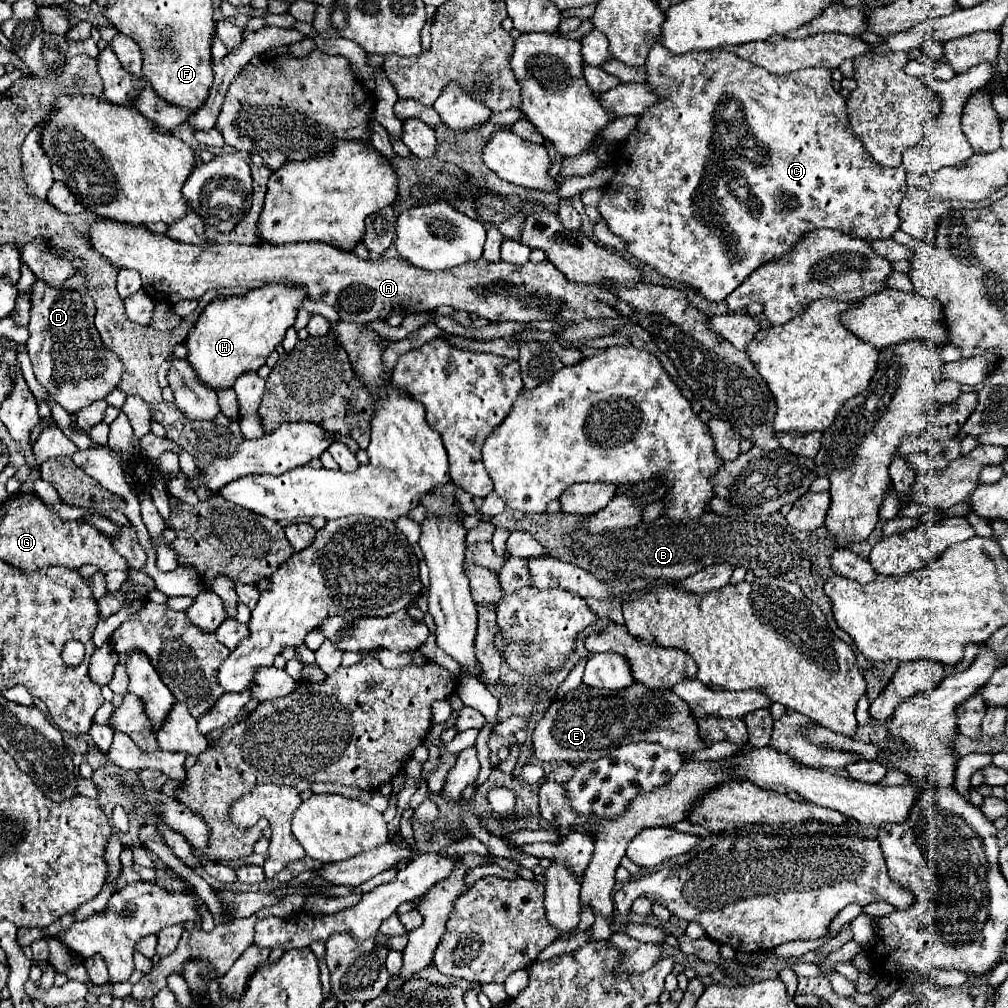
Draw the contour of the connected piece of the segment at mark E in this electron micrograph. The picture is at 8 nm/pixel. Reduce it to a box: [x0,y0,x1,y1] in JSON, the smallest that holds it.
[532,683,702,763]

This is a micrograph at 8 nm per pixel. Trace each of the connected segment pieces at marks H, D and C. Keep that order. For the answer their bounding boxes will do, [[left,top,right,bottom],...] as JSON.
[[186,283,304,389],[26,275,124,413],[598,43,906,301]]

